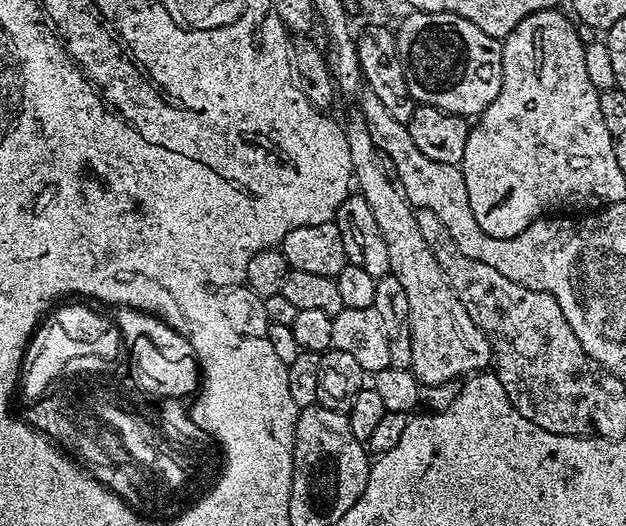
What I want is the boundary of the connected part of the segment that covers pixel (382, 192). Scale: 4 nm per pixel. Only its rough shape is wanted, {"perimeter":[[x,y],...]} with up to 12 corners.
{"perimeter":[[360,115],[343,129],[359,195],[410,302],[411,369],[431,386],[485,371],[490,342],[384,173]]}

